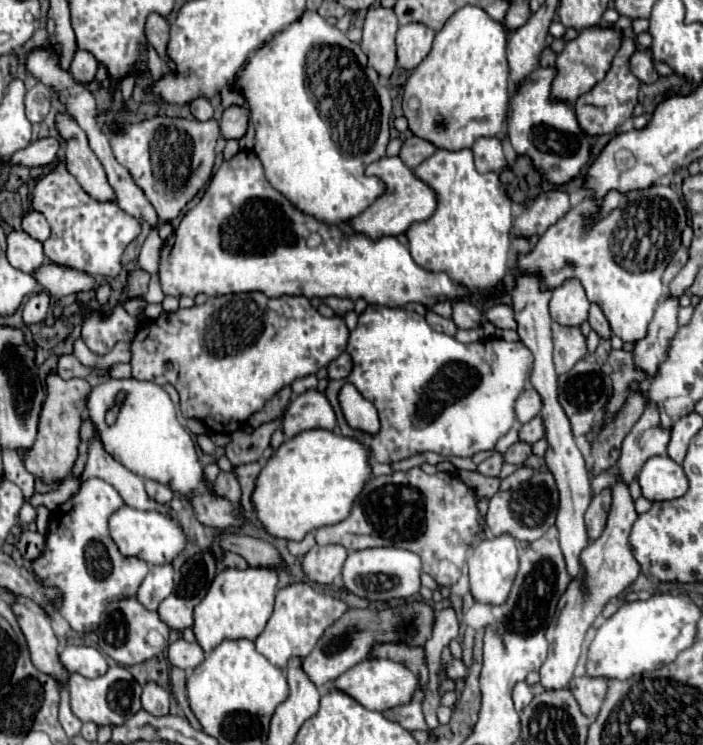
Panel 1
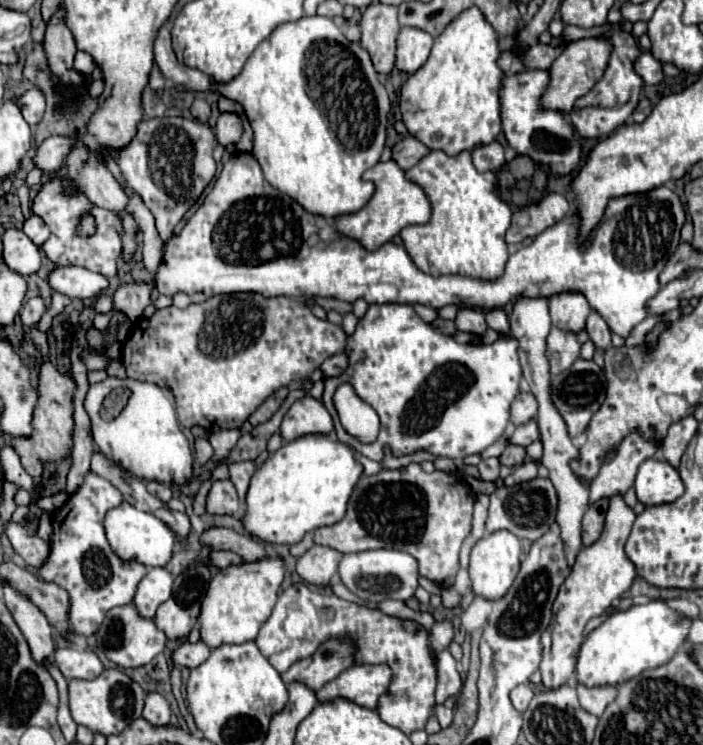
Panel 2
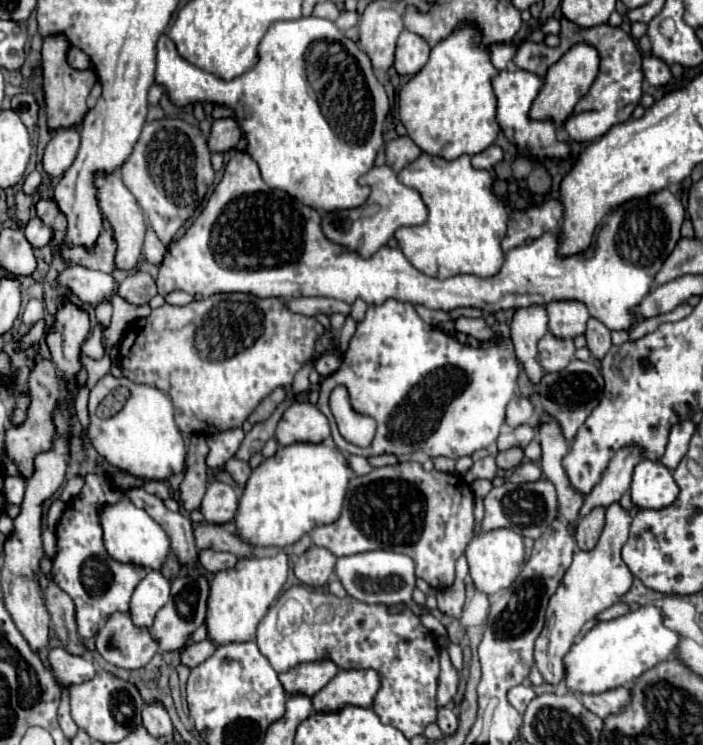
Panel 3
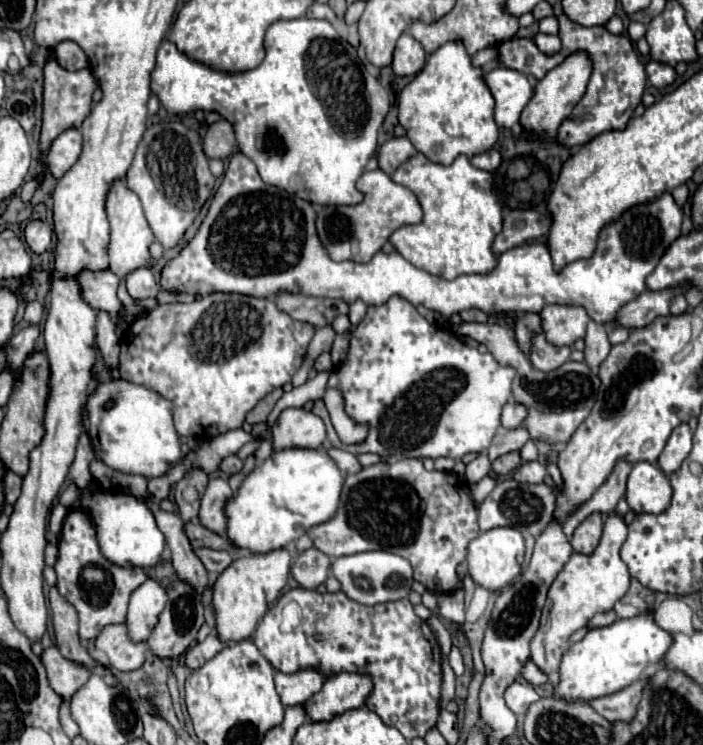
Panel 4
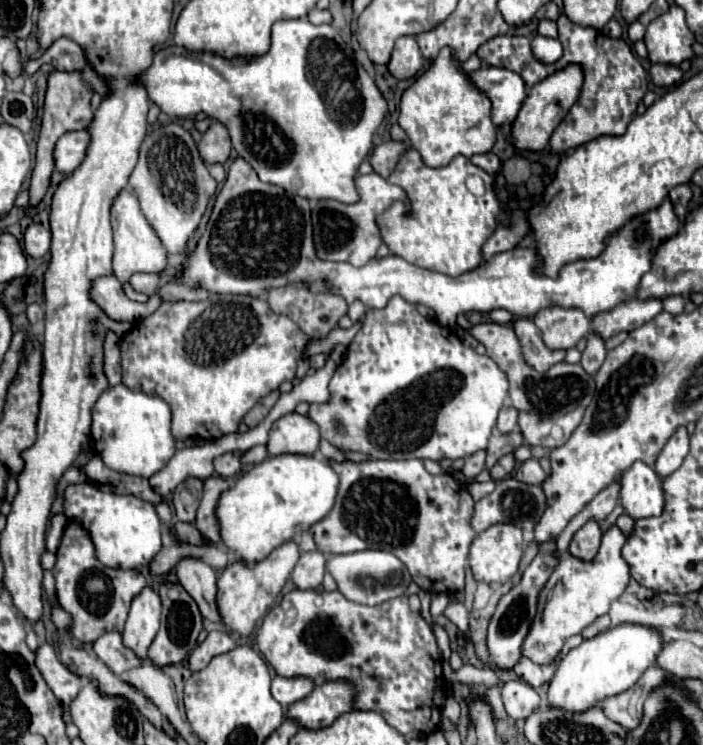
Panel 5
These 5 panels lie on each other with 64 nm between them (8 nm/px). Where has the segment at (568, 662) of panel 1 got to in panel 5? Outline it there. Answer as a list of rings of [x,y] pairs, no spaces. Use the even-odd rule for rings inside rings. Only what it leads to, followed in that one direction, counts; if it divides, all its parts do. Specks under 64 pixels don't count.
[[[612,526],[604,532],[602,544],[594,560],[586,562],[580,558],[574,558],[566,554],[560,564],[556,566],[554,574],[550,576],[548,584],[550,592],[546,598],[546,606],[542,612],[542,618],[536,620],[524,640],[522,652],[526,658],[530,658],[536,664],[550,664],[560,656],[560,650],[564,642],[580,634],[588,624],[592,624],[598,616],[608,614],[610,604],[618,598],[614,596],[614,588],[624,588],[630,580],[628,564],[624,562],[620,550],[622,550],[622,540],[614,538],[614,530],[620,530],[618,526]]]

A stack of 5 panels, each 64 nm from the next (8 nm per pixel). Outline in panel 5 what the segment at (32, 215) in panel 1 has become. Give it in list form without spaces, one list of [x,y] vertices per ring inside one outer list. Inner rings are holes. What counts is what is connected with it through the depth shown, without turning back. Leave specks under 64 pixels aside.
[[[30,224],[24,232],[24,250],[32,258],[42,258],[50,250],[50,230],[42,224]]]

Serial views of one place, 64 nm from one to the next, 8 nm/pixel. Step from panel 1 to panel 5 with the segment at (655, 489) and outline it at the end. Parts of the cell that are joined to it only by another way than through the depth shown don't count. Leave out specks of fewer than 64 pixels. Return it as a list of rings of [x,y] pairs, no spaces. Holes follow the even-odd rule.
[[[636,462],[622,474],[620,504],[634,520],[660,516],[664,508],[662,478],[648,464]]]

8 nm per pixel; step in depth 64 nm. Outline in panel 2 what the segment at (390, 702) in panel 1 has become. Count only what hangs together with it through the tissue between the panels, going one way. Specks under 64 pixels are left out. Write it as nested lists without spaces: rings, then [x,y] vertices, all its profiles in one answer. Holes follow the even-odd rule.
[[[356,664],[344,670],[338,678],[328,682],[320,692],[318,700],[346,698],[364,708],[376,708],[380,696],[384,696],[392,682],[392,668],[388,664]]]

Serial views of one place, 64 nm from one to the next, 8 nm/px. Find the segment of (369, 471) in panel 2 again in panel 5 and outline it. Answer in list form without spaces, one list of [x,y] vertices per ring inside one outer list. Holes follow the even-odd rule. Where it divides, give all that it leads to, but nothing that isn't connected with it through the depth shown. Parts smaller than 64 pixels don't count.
[[[321,439],[319,450],[327,459],[331,459],[338,463],[346,461],[344,453],[325,439]]]

